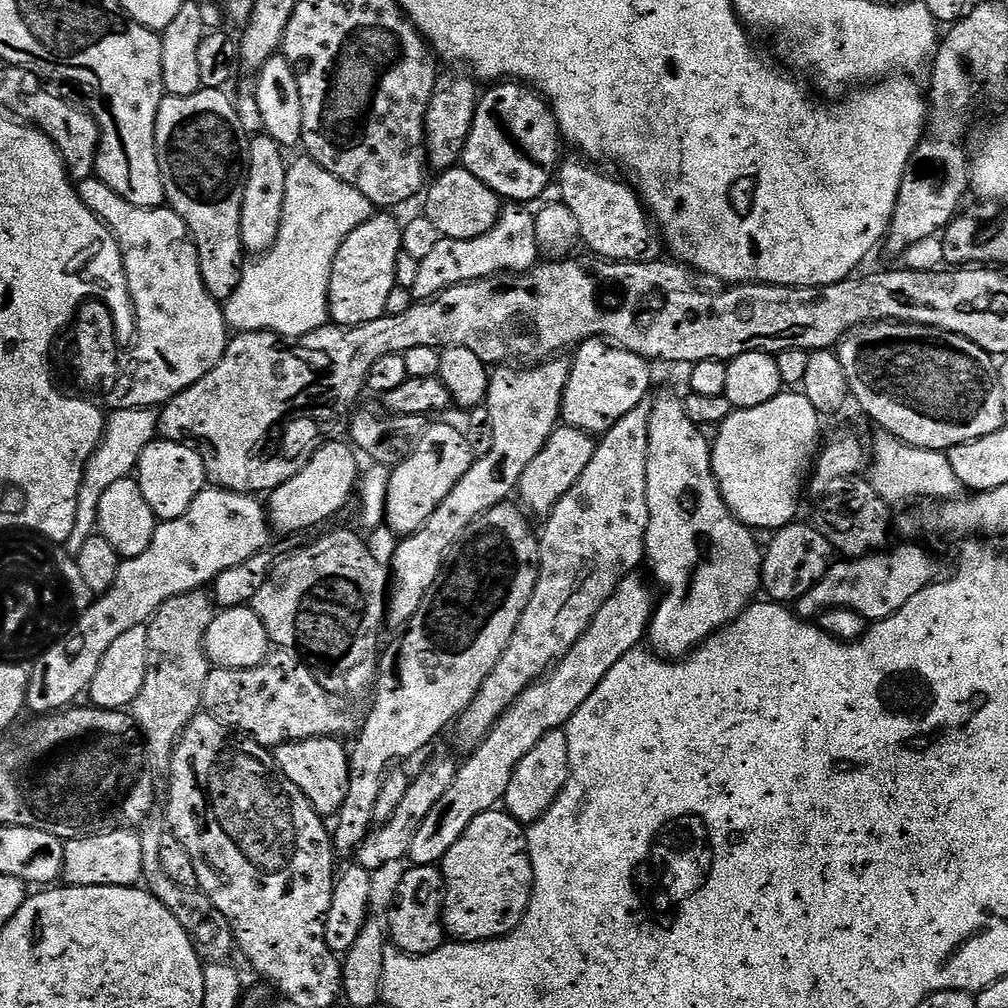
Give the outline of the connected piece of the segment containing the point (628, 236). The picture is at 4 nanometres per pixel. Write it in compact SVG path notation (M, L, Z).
M565 159L559 165L558 183L563 203L570 208L575 220L578 221L583 247L586 246L590 251L596 252L592 254L597 257L618 260L625 264L647 264L661 259L661 237L636 189L623 179L615 180L614 177L599 172L596 169L599 167L583 159L575 159Z

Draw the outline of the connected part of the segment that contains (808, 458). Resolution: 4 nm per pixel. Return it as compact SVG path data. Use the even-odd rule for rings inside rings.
M784 390L762 406L733 410L723 424L719 425L718 438L711 445L712 473L716 475L720 497L741 524L753 530L775 530L785 528L797 519L796 507L800 504L800 491L803 488L805 491L810 469L822 444L820 420L821 413L816 412L814 406L810 406L803 394L796 390Z

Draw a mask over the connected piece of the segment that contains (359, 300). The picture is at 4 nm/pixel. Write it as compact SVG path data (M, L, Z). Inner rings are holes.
M373 214L358 226L338 250L330 274L328 314L333 325L357 328L386 313L386 297L396 283L396 259L402 251L402 224L392 214Z

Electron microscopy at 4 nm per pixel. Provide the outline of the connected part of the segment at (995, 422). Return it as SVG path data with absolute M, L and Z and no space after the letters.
M873 322L865 324L851 332L840 341L838 355L842 362L842 370L846 370L846 382L853 401L860 403L860 408L880 428L885 428L892 436L897 436L904 444L909 444L912 450L924 452L947 452L949 448L962 442L970 442L978 438L986 438L986 434L994 434L999 428L1005 427L1004 404L1006 397L1002 394L1000 373L997 361L991 352L982 350L974 342L962 338L958 334L950 334L946 330L938 330L921 324L901 324L899 322Z

